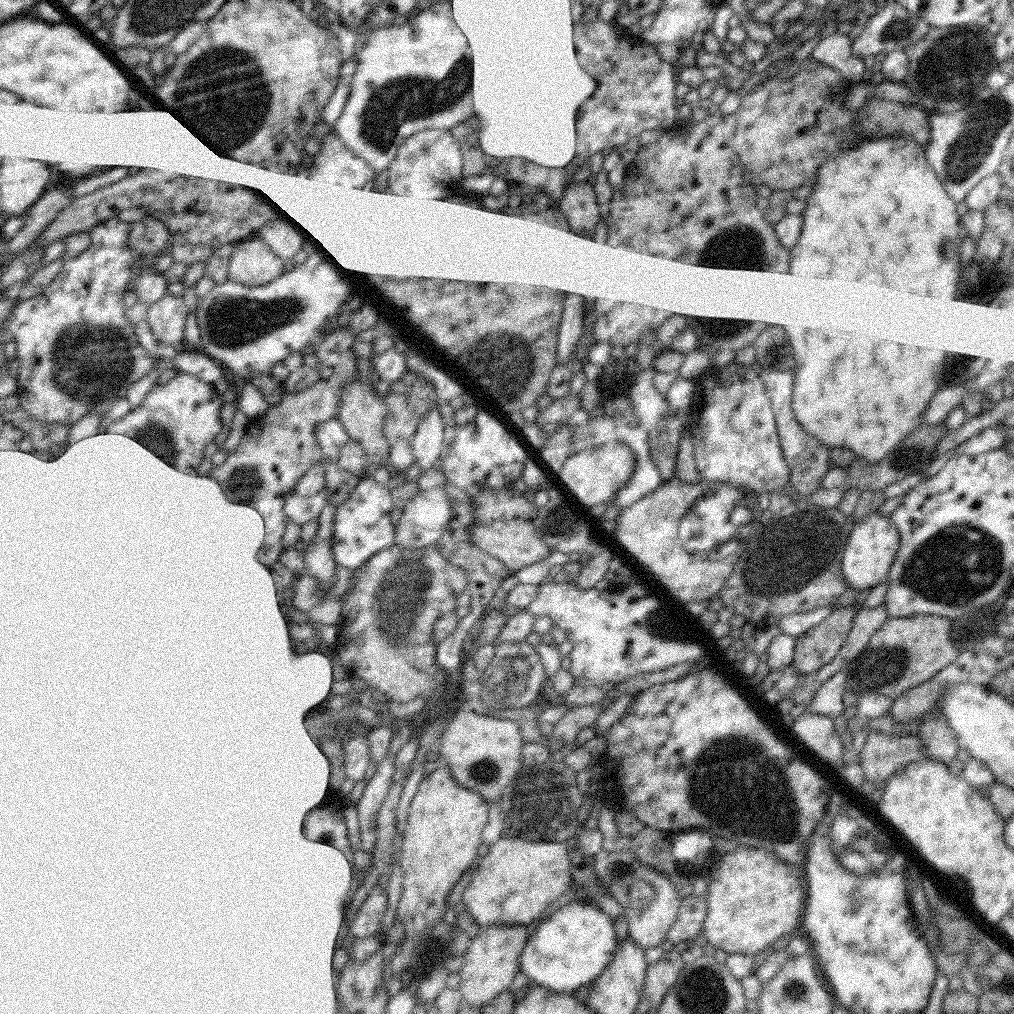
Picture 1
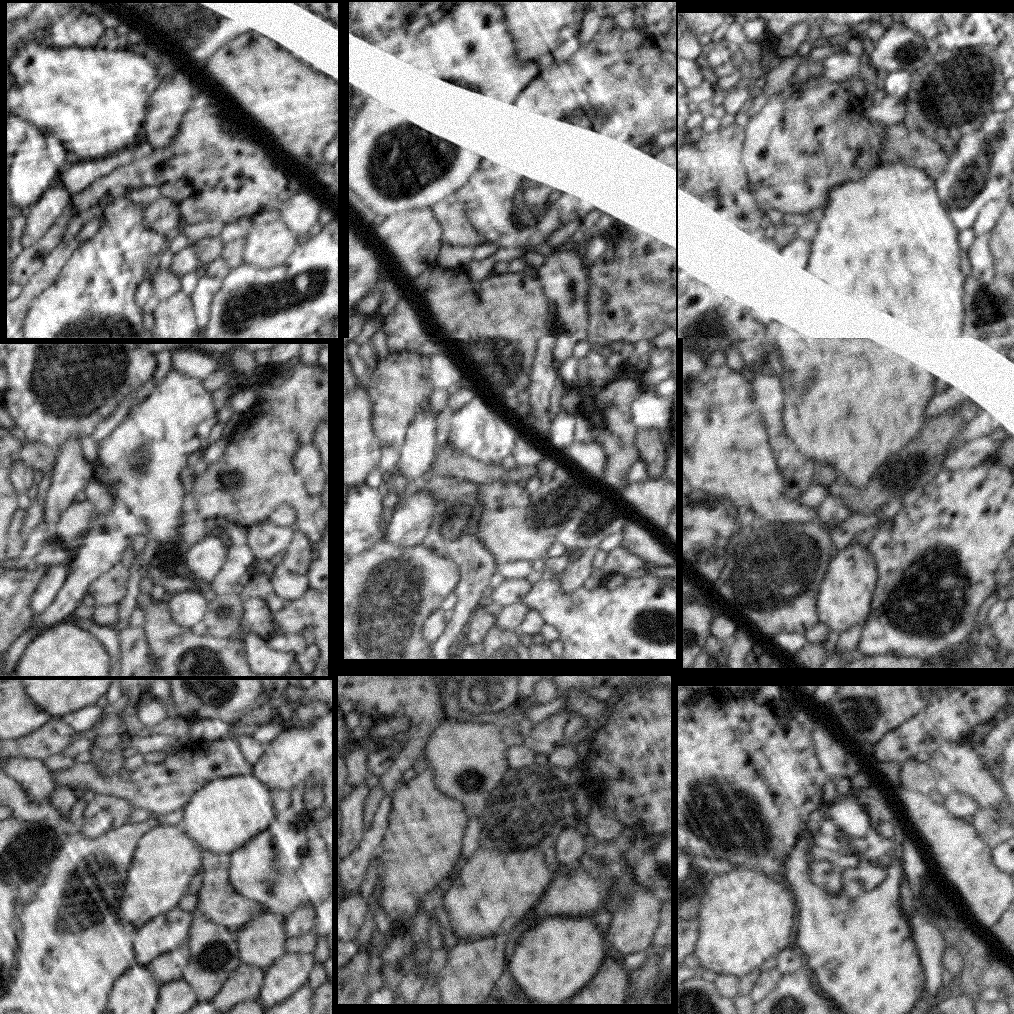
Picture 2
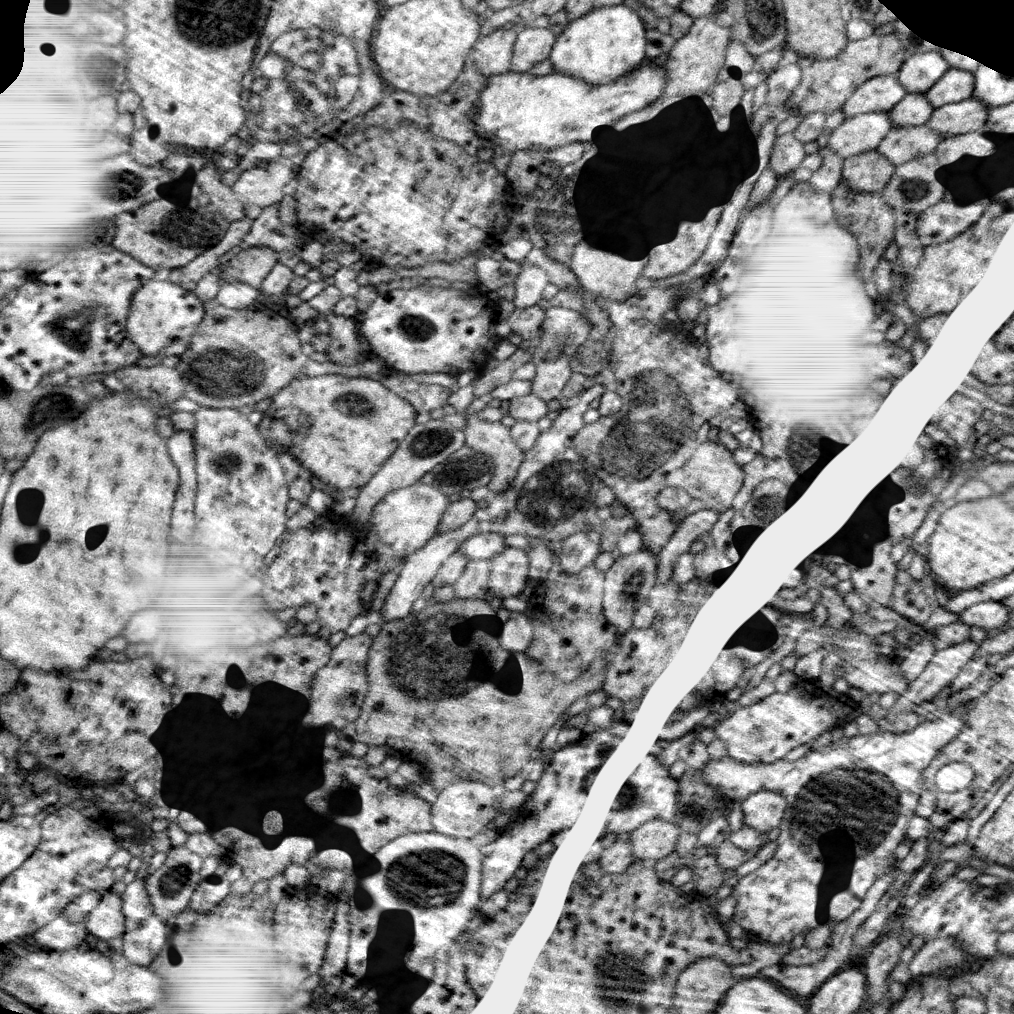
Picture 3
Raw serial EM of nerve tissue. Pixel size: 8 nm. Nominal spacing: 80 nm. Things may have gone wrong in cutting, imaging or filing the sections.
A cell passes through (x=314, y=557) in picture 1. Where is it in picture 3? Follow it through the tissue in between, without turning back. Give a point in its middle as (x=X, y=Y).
(x=693, y=524)

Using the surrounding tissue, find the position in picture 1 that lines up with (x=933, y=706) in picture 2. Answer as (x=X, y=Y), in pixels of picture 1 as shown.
(x=964, y=652)

